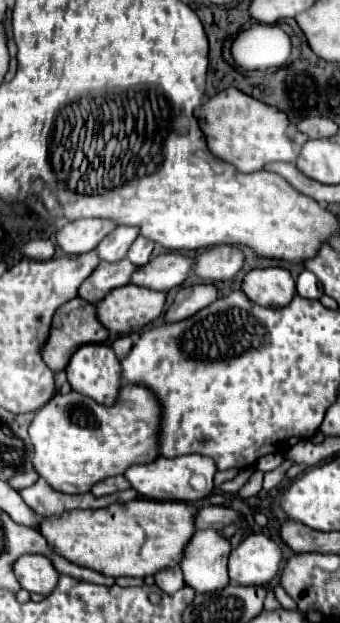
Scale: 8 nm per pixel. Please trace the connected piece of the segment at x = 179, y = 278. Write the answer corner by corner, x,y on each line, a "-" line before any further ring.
159,254
149,260
149,264
137,268
133,272
131,282
143,288
167,292
179,286
193,272
193,258
185,258
181,254

